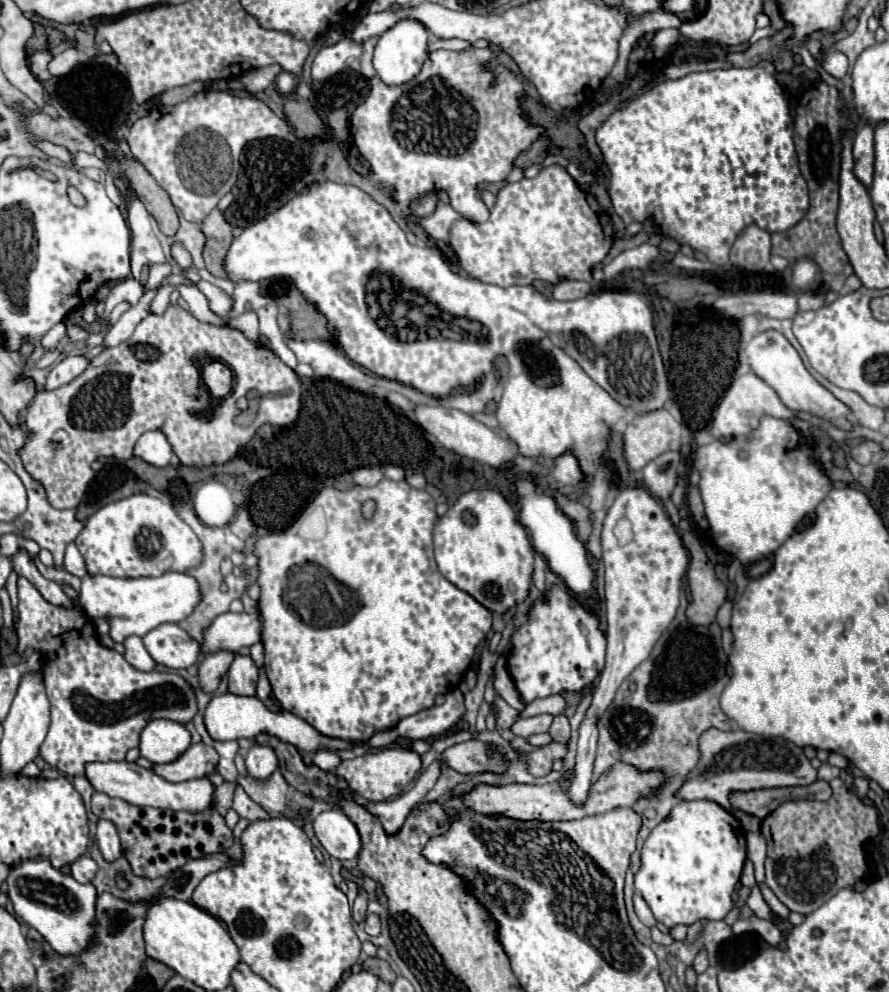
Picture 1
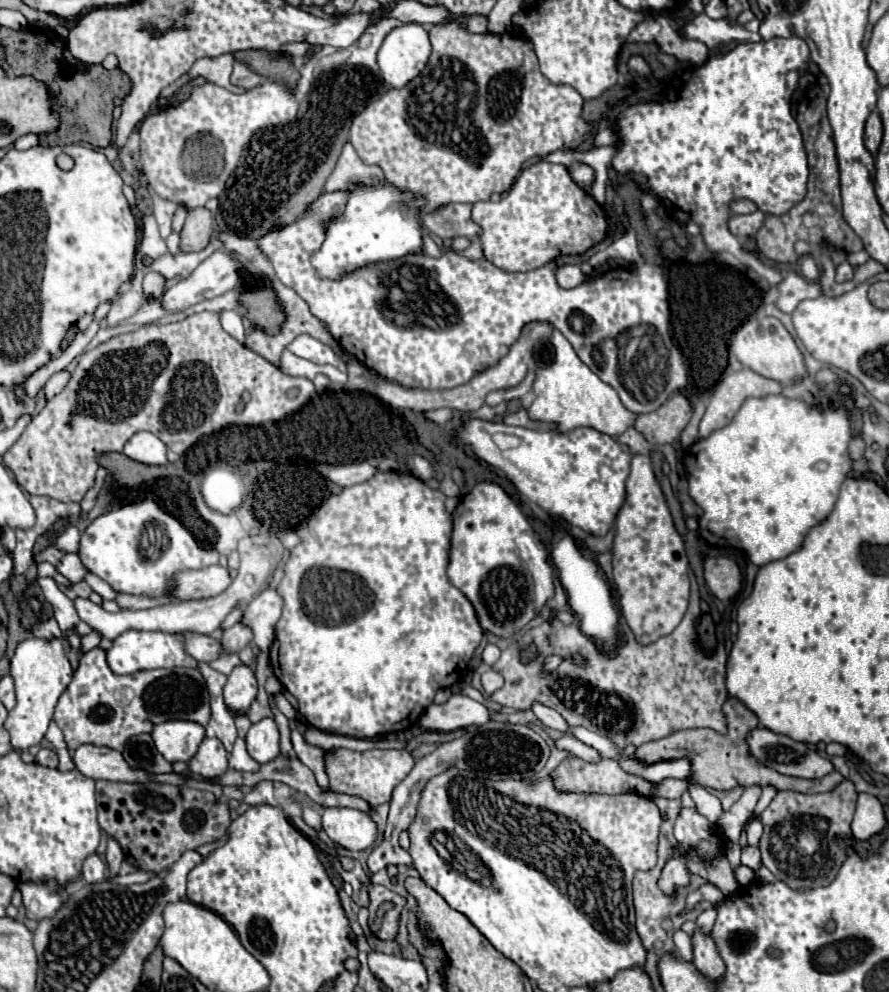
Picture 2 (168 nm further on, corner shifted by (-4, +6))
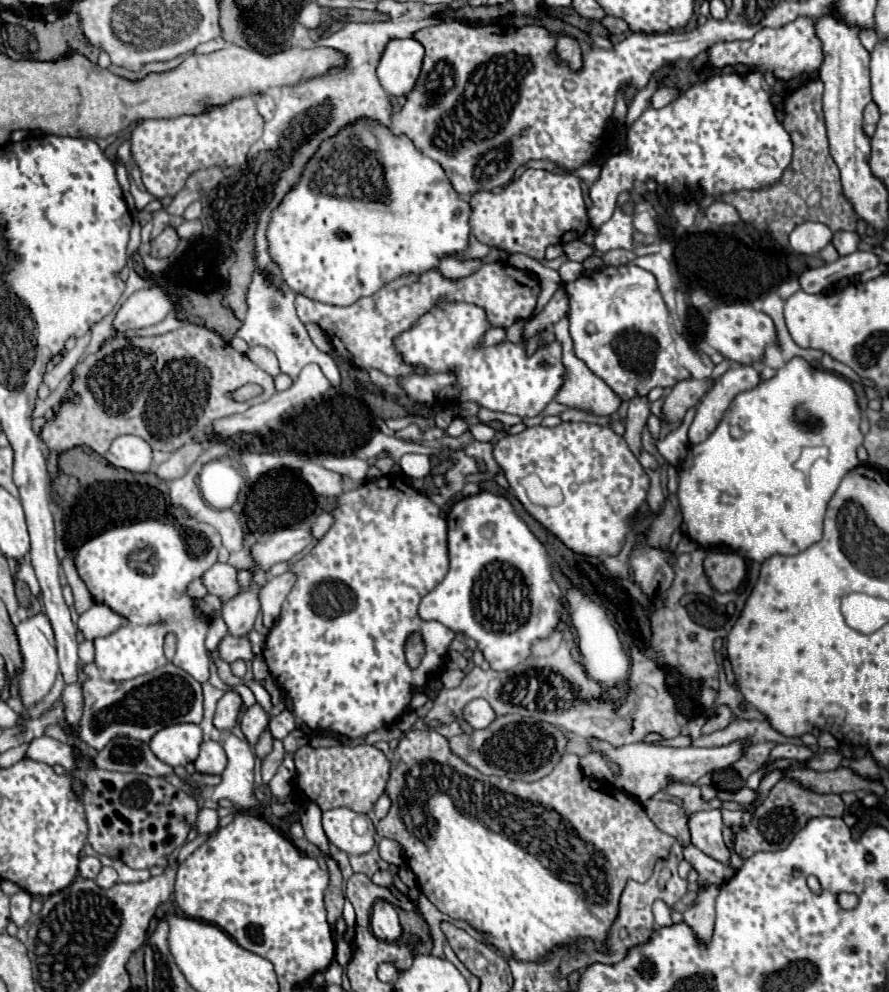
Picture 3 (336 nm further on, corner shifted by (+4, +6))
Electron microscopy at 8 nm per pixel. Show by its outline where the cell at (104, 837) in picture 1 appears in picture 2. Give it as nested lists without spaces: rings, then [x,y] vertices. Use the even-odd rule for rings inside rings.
[[[108,839],[108,851],[106,851],[106,863],[108,863],[108,871],[110,871],[110,879],[118,875],[120,865],[122,865],[124,857],[122,851],[118,849],[118,843],[114,839]]]

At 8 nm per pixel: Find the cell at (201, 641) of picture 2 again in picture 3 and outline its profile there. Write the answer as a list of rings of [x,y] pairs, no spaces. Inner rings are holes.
[[[226,635],[220,641],[216,653],[218,653],[218,657],[222,661],[228,661],[228,663],[232,663],[236,659],[244,659],[244,661],[248,661],[248,659],[252,661],[254,659],[254,653],[250,649],[248,637],[232,637],[232,635]]]

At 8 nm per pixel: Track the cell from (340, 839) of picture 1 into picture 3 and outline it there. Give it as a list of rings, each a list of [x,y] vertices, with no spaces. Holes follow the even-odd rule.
[[[346,807],[322,813],[322,827],[330,843],[348,855],[368,853],[374,847],[374,825],[368,815],[358,815]]]

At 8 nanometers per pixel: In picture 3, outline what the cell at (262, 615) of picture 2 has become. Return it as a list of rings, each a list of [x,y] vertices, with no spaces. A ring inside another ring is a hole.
[[[284,573],[280,577],[268,579],[266,585],[262,585],[262,589],[258,591],[260,611],[262,611],[262,617],[264,617],[264,625],[266,627],[272,627],[274,621],[278,619],[280,609],[282,609],[282,603],[286,599],[286,595],[290,593],[294,579],[296,577],[292,573]]]

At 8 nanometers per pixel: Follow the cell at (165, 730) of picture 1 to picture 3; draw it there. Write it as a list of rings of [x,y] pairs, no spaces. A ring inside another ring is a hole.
[[[178,723],[160,729],[150,739],[150,749],[160,761],[176,767],[192,763],[198,757],[200,741],[202,741],[202,729],[198,725]]]

